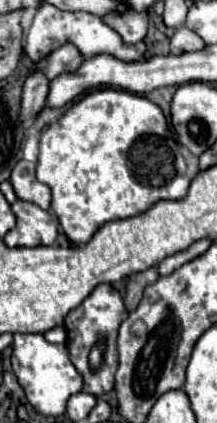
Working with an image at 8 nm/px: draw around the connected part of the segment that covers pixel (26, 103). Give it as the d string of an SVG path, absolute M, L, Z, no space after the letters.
M32 72L24 82L24 94L22 94L22 110L20 118L26 120L28 116L36 116L42 106L46 104L50 80L42 72Z

